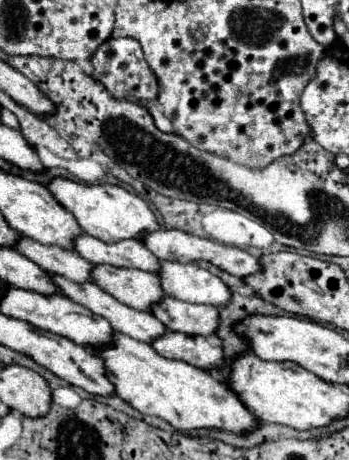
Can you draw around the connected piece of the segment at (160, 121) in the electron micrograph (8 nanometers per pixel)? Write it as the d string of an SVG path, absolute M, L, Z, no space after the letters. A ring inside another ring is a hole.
M141 101L141 105L149 111L149 115L153 117L153 123L155 123L155 127L159 129L159 131L163 131L163 133L173 133L173 125L171 125L171 121L163 115L163 111L155 105L155 101Z

